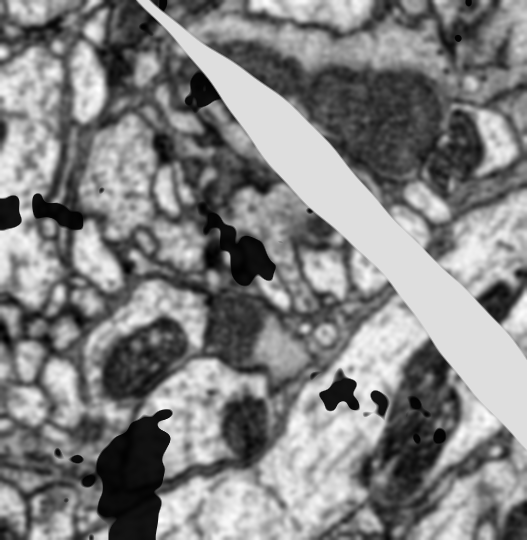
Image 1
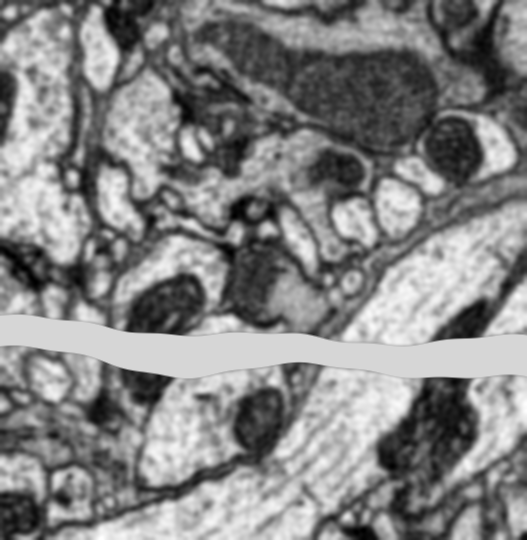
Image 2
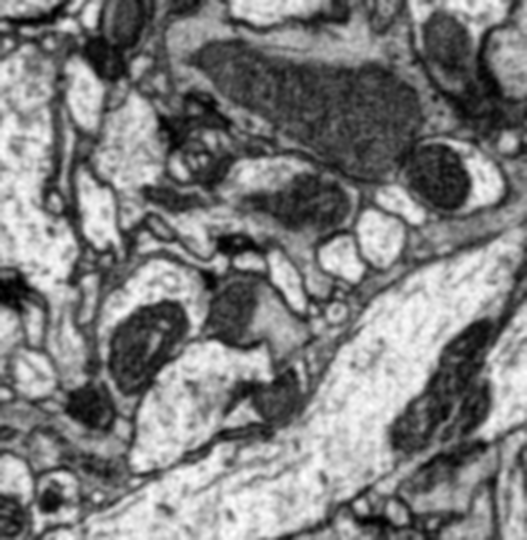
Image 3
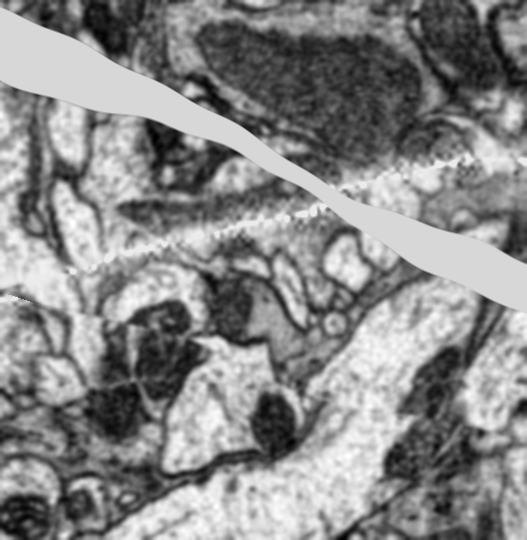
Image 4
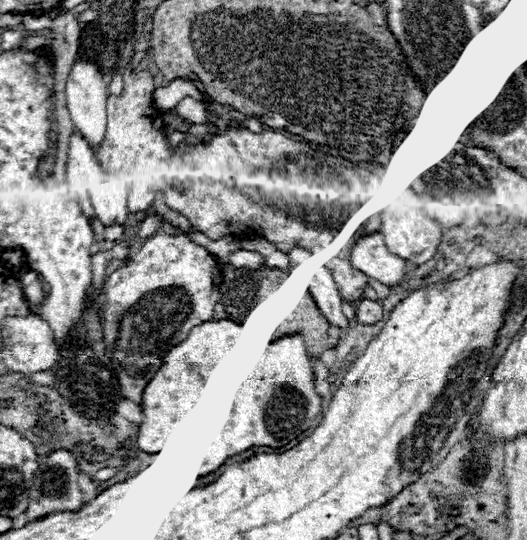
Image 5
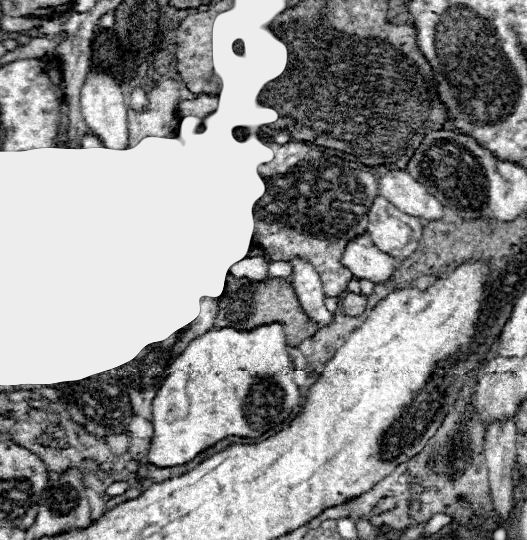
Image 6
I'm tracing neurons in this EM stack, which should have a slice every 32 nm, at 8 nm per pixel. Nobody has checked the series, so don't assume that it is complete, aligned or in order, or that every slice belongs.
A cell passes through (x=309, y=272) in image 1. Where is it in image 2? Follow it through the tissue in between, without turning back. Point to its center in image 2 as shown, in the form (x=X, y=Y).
(x=353, y=217)

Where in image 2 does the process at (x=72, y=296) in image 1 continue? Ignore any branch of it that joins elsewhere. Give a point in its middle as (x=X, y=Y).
(x=120, y=249)

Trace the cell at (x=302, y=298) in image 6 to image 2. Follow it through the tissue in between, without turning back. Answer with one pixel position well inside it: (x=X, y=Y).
(x=299, y=241)

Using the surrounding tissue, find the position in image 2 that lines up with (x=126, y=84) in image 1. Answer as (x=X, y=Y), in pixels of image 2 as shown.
(x=137, y=45)

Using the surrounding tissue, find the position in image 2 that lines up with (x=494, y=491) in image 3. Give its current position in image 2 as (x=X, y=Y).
(x=477, y=521)

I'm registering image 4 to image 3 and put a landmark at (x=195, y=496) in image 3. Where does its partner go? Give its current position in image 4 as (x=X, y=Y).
(x=197, y=516)

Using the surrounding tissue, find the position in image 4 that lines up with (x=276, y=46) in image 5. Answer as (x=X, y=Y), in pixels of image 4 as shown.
(x=292, y=57)

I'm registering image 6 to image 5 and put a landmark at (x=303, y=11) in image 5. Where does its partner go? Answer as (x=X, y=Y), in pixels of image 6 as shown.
(x=337, y=30)

